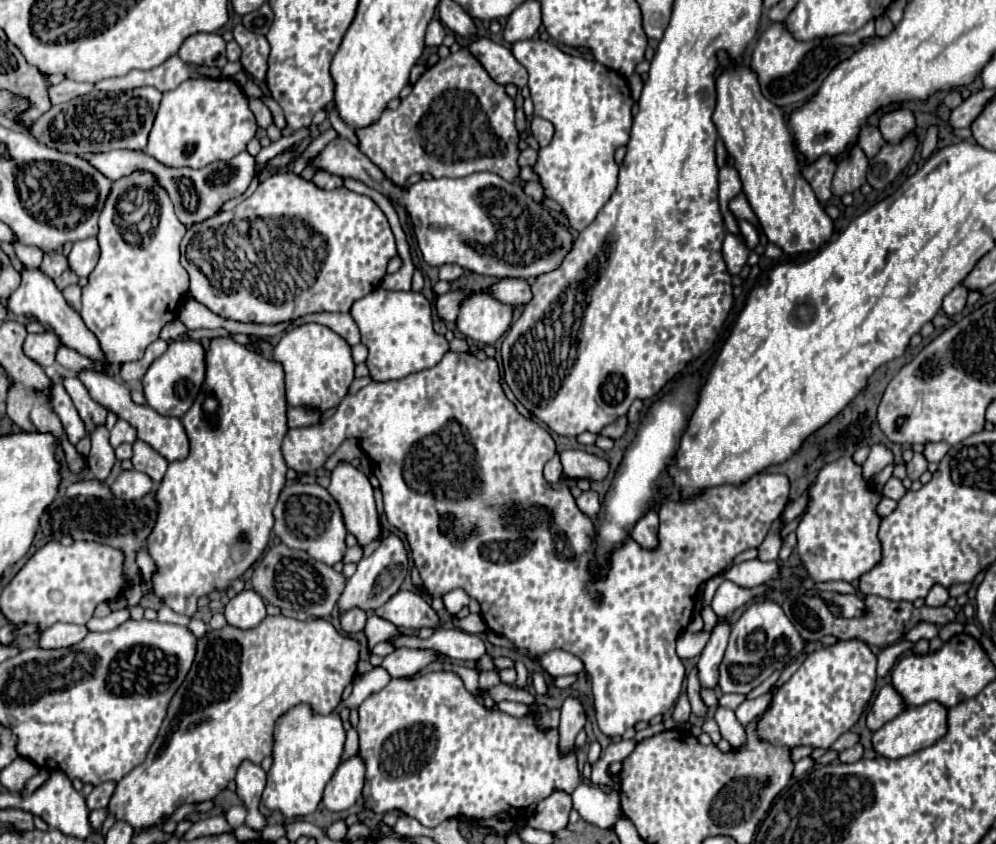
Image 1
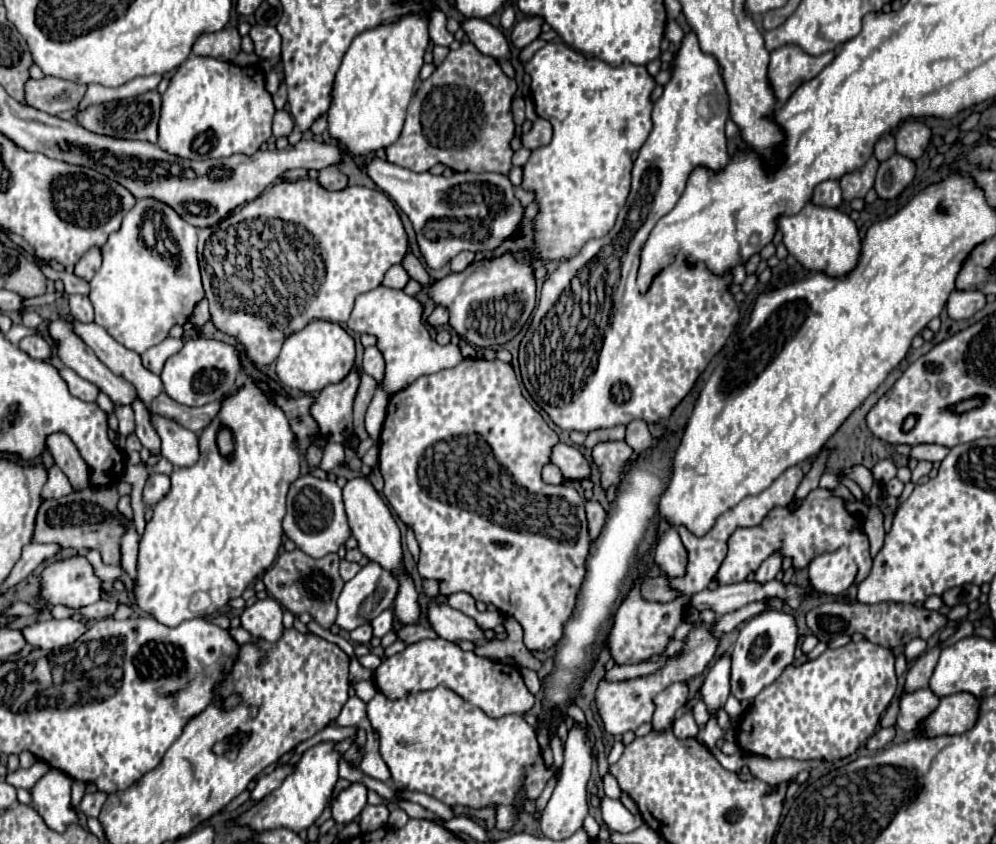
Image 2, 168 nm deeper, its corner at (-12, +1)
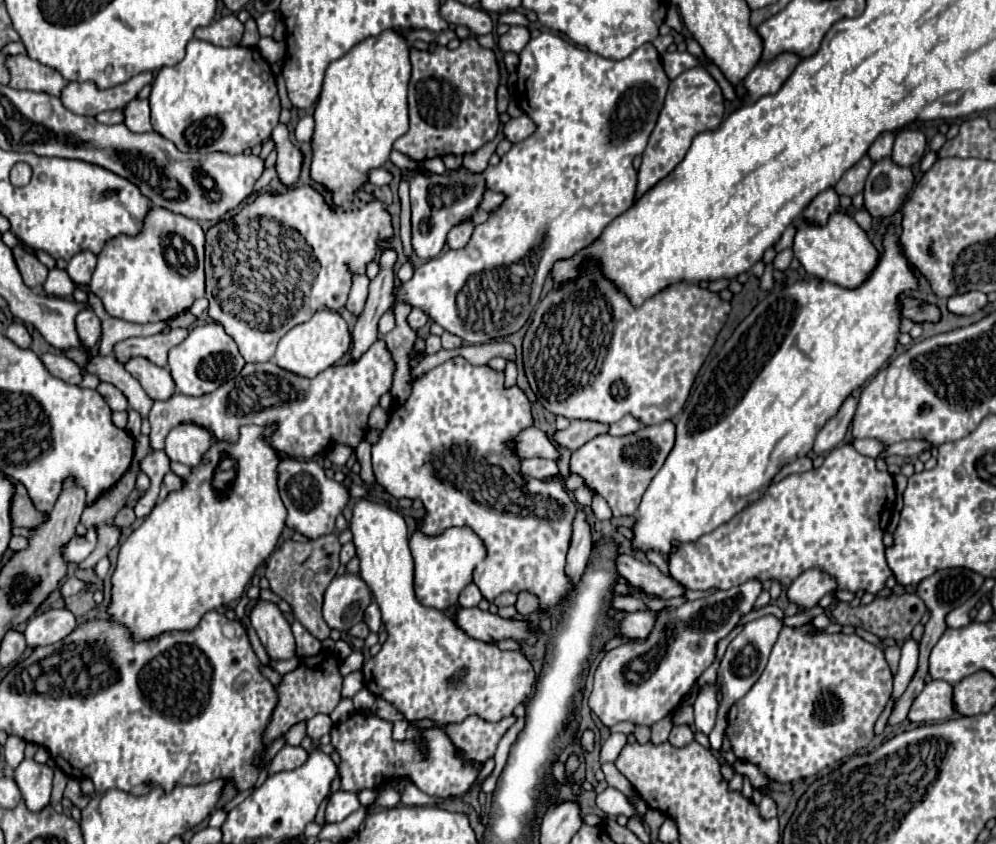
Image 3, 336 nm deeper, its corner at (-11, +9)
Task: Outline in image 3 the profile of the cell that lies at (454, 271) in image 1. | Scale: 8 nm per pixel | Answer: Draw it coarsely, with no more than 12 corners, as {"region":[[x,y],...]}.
{"region":[[465,221],[447,235],[451,249],[463,249],[475,225]]}

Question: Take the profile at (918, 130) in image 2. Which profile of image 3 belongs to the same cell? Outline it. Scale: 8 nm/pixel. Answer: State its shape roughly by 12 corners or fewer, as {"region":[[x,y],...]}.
{"region":[[917,129],[897,131],[891,159],[911,167],[927,139]]}

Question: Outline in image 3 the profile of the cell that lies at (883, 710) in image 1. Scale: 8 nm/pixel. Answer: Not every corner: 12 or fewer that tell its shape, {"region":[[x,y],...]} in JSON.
{"region":[[929,681],[909,721],[937,723],[955,715],[953,687]]}

